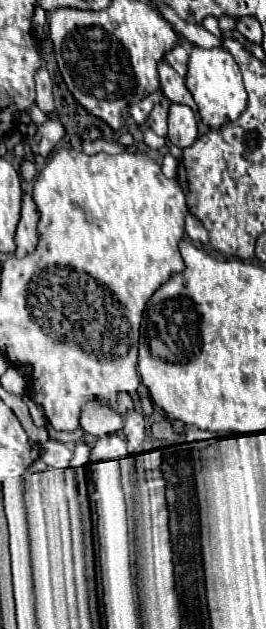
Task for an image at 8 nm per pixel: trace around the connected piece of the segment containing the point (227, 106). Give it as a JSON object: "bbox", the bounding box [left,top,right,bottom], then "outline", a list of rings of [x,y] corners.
{"bbox":[186,46,248,128],"outline":[[[194,46],[190,60],[188,60],[186,86],[198,104],[198,112],[200,112],[202,122],[208,124],[210,128],[218,128],[226,122],[232,122],[246,110],[248,96],[244,90],[240,68],[238,68],[236,60],[232,58],[232,54],[224,48],[204,50],[204,48]]]}

